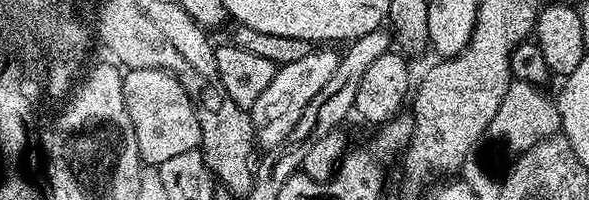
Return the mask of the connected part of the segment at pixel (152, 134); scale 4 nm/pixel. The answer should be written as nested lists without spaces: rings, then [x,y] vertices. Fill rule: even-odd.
[[[157,68],[127,70],[123,74],[123,95],[137,136],[139,156],[146,165],[157,168],[180,152],[200,149],[201,124],[197,124],[197,112],[174,74]]]

